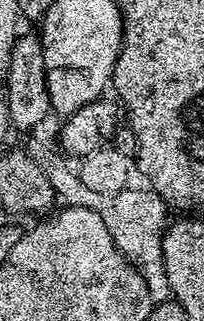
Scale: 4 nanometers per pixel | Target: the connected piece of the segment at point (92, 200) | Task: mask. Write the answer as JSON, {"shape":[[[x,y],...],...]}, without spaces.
{"shape":[[[50,112],[42,121],[28,131],[24,137],[23,148],[51,183],[54,203],[61,208],[83,208],[95,210],[108,228],[112,240],[126,257],[138,267],[138,271],[147,282],[149,295],[154,301],[170,299],[172,292],[167,282],[165,259],[162,254],[164,234],[169,224],[168,204],[157,192],[150,188],[143,190],[130,186],[115,194],[102,194],[99,190],[90,190],[83,184],[80,175],[65,168],[66,157],[57,149],[62,128],[62,117]]]}

